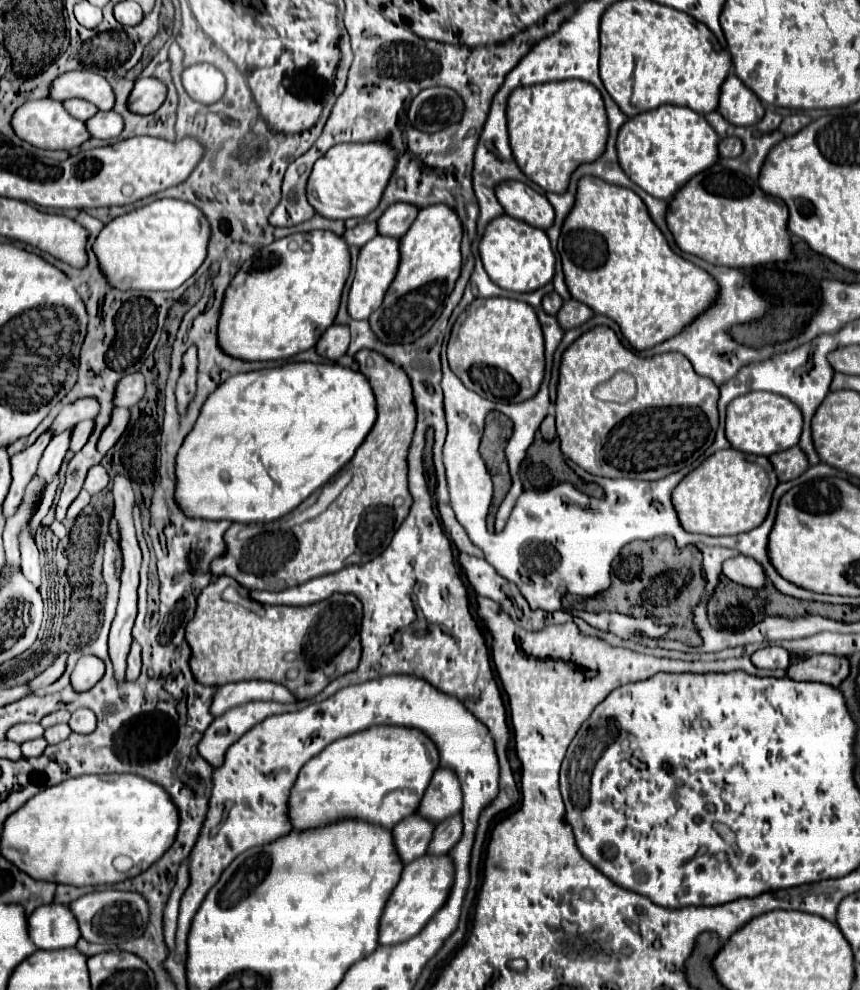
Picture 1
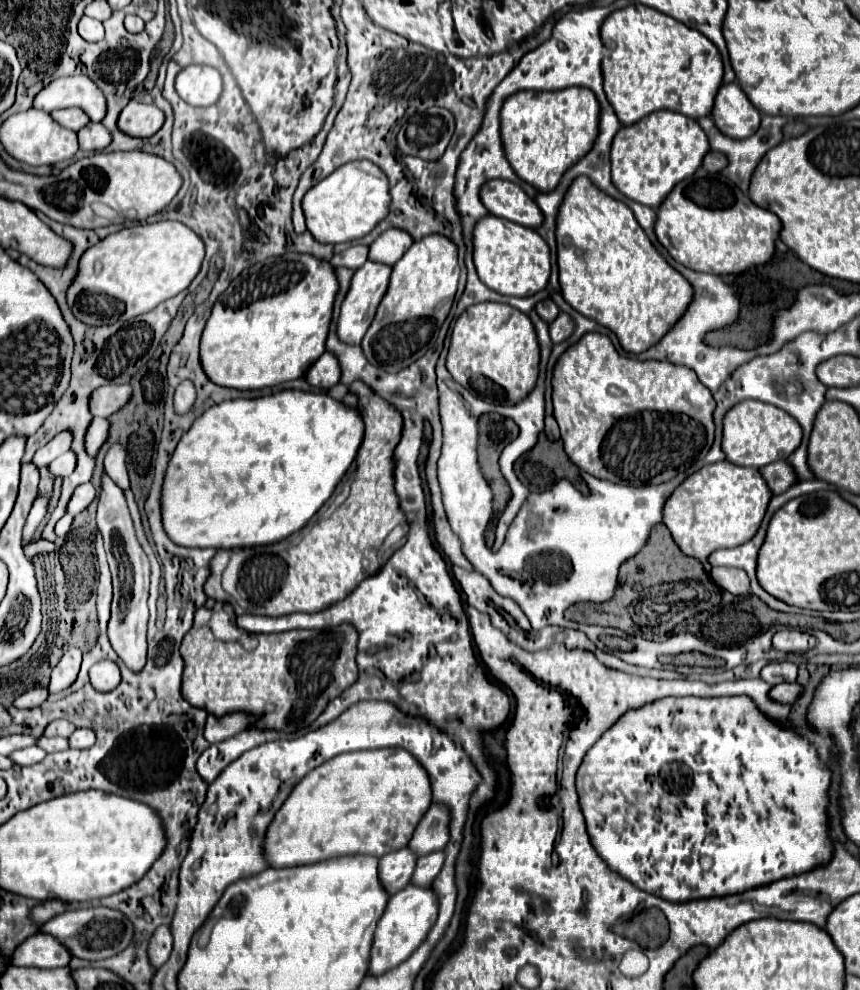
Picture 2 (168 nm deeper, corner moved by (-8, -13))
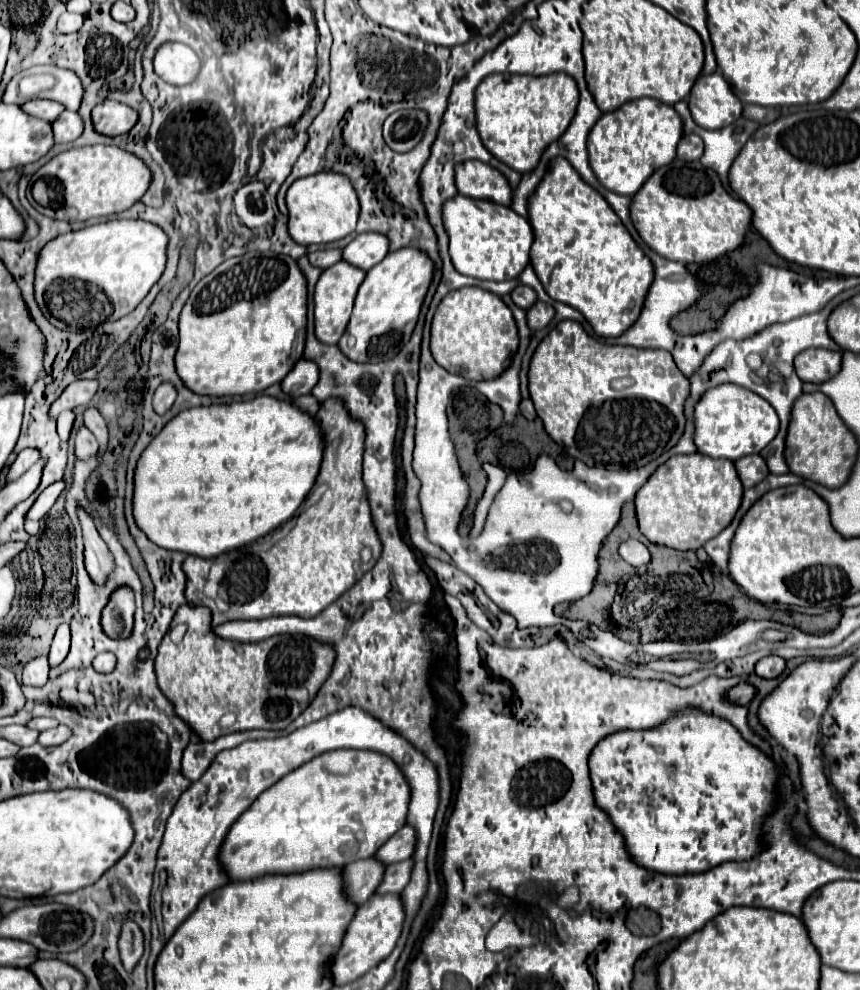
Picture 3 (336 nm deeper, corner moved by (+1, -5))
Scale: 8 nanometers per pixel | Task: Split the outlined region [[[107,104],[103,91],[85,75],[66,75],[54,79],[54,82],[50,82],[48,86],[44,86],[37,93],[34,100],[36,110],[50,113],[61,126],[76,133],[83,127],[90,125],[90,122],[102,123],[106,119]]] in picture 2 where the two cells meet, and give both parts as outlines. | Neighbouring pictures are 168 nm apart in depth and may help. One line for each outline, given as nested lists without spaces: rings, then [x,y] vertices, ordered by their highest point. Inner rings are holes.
[[[66,75],[44,86],[34,100],[34,108],[43,112],[79,108],[90,122],[106,119],[107,100],[103,91],[85,75]]]
[[[67,108],[50,112],[55,121],[69,130],[79,132],[83,127],[90,125],[90,118],[79,108]]]

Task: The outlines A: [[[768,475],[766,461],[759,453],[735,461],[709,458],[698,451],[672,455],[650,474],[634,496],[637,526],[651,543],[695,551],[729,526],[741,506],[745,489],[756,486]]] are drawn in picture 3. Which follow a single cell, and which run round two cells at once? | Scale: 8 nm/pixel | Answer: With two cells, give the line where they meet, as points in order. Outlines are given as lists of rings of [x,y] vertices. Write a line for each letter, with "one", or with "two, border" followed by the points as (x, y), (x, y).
A: two, border (733, 461), (738, 481), (744, 489)

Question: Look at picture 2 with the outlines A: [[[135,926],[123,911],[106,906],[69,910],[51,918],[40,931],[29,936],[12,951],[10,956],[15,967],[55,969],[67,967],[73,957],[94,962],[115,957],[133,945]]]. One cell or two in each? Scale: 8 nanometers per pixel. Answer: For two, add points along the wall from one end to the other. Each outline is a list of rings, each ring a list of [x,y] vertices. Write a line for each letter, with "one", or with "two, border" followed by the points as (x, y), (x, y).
A: two, border (40, 931), (53, 934), (74, 956)

